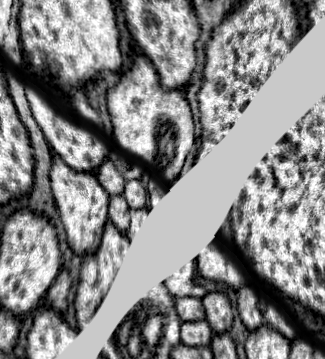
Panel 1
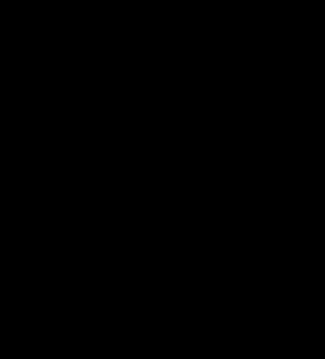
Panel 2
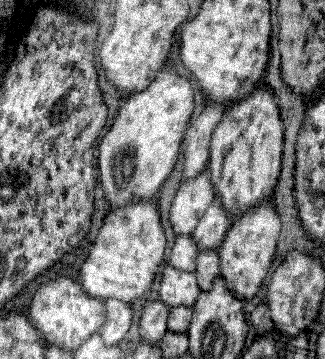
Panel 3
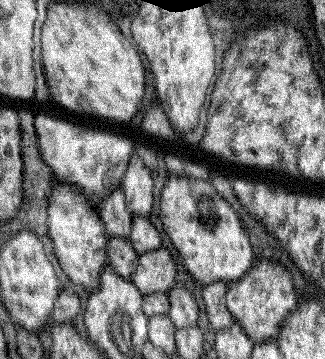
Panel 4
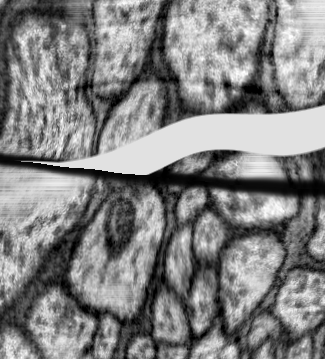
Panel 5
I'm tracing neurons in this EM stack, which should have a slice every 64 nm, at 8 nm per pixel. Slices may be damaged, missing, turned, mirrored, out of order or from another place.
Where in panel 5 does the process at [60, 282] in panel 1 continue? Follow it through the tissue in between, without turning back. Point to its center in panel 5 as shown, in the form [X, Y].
[262, 328]

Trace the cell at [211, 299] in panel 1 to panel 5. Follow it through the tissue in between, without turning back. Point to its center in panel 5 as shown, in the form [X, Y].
[141, 356]

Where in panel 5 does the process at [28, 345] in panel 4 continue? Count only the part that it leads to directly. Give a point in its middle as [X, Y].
[299, 354]

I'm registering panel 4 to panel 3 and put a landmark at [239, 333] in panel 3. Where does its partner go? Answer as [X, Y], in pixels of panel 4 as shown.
[91, 316]

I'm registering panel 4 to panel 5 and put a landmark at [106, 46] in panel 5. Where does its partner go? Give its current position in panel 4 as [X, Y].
[195, 84]

